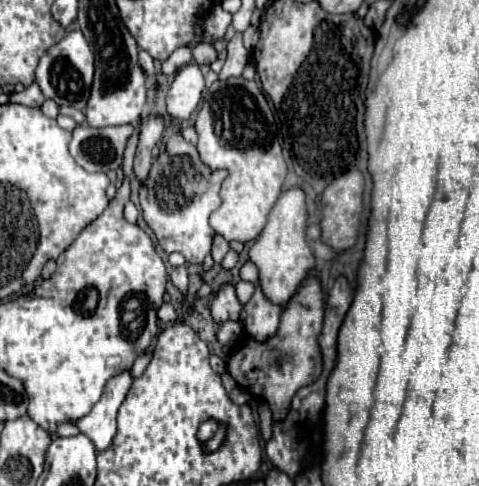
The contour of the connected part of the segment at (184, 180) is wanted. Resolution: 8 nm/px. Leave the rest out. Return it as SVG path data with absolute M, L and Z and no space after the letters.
M175 133L169 137L167 145L165 145L165 153L167 153L167 161L161 163L161 159L157 157L157 161L153 163L153 169L149 173L149 179L143 183L143 199L141 199L141 209L143 209L143 217L147 221L147 225L151 227L151 231L155 233L161 249L165 253L173 253L179 251L181 255L185 255L185 259L189 263L197 263L201 265L203 259L211 253L211 241L215 231L209 227L209 215L221 205L219 199L219 187L223 183L223 179L227 177L225 169L217 169L211 171L201 159L199 159L199 151L195 145L187 143L183 139L181 133Z

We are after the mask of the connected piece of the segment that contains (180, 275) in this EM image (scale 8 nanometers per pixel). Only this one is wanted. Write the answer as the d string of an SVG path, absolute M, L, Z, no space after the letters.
M175 267L175 269L171 271L169 279L171 279L171 283L173 283L173 285L183 293L183 295L187 295L189 279L187 279L187 269L185 269L185 267Z

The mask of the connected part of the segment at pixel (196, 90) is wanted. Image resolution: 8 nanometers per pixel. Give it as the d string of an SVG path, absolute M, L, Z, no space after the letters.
M199 65L181 67L181 73L175 77L167 93L167 113L175 119L189 119L201 103L203 89L205 81Z

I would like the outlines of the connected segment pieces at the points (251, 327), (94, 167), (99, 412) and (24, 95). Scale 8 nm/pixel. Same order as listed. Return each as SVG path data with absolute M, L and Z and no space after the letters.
M257 285L251 301L241 311L241 325L243 331L253 335L255 339L267 339L279 327L281 307L269 301L263 289Z
M81 125L73 131L69 153L85 171L115 171L121 167L123 151L131 133L131 125L115 127L115 137L109 137L109 127L95 129L89 125Z
M125 369L119 375L111 377L105 385L101 399L93 405L93 409L85 417L75 421L79 431L93 441L97 451L103 451L113 441L117 429L117 421L115 421L117 411L125 401L125 395L129 393L131 385L133 385L131 369Z
M31 83L21 93L11 93L11 101L19 105L27 105L27 107L41 107L45 97L41 95L41 89L37 87L37 83Z

